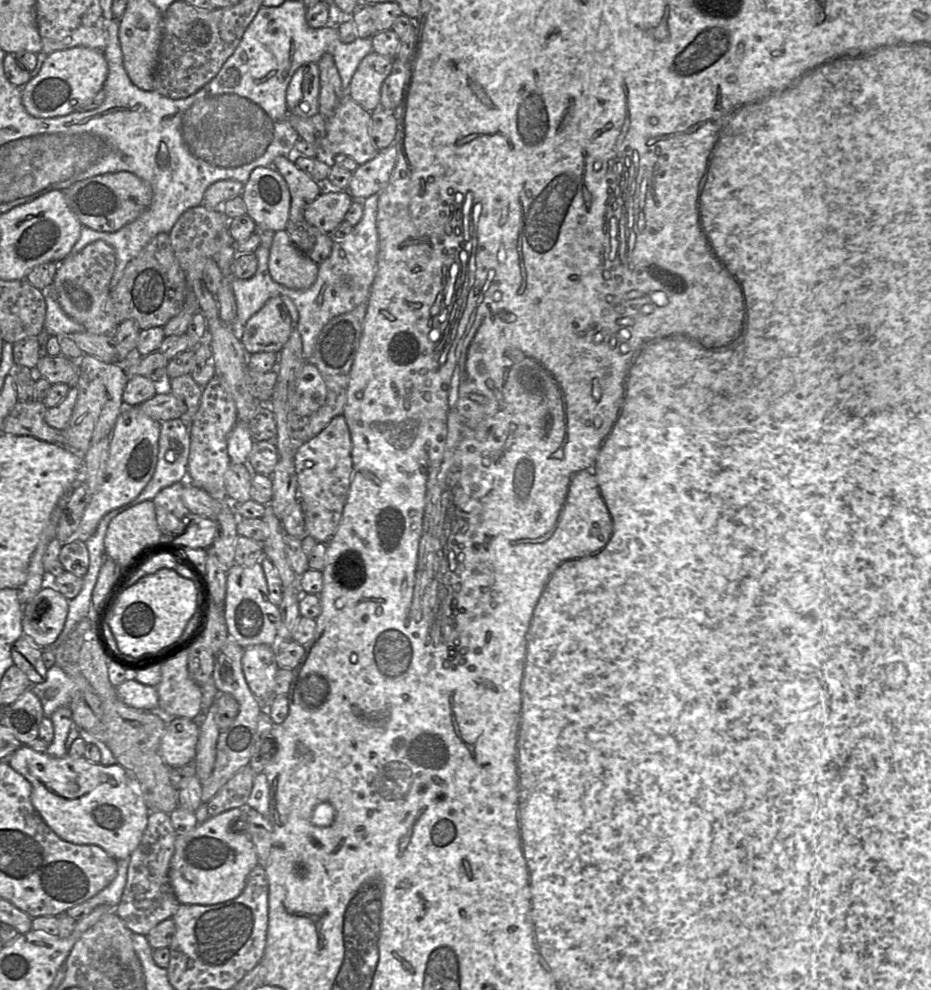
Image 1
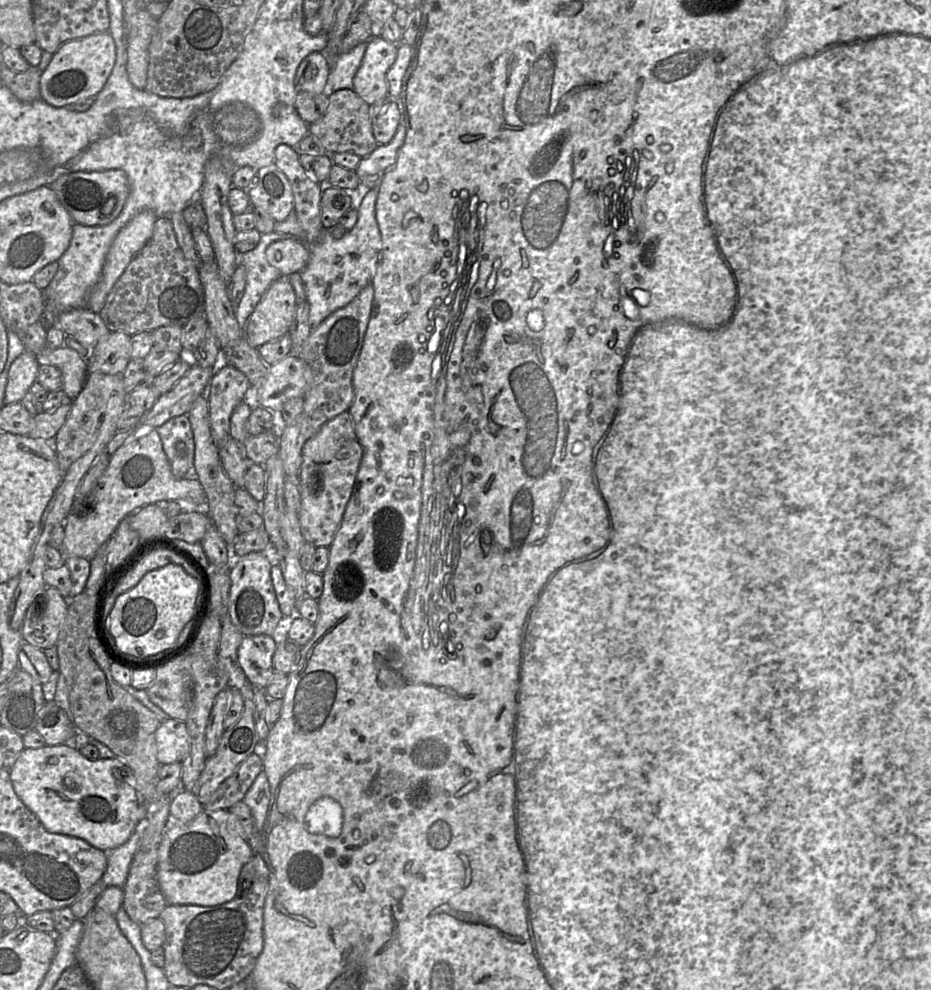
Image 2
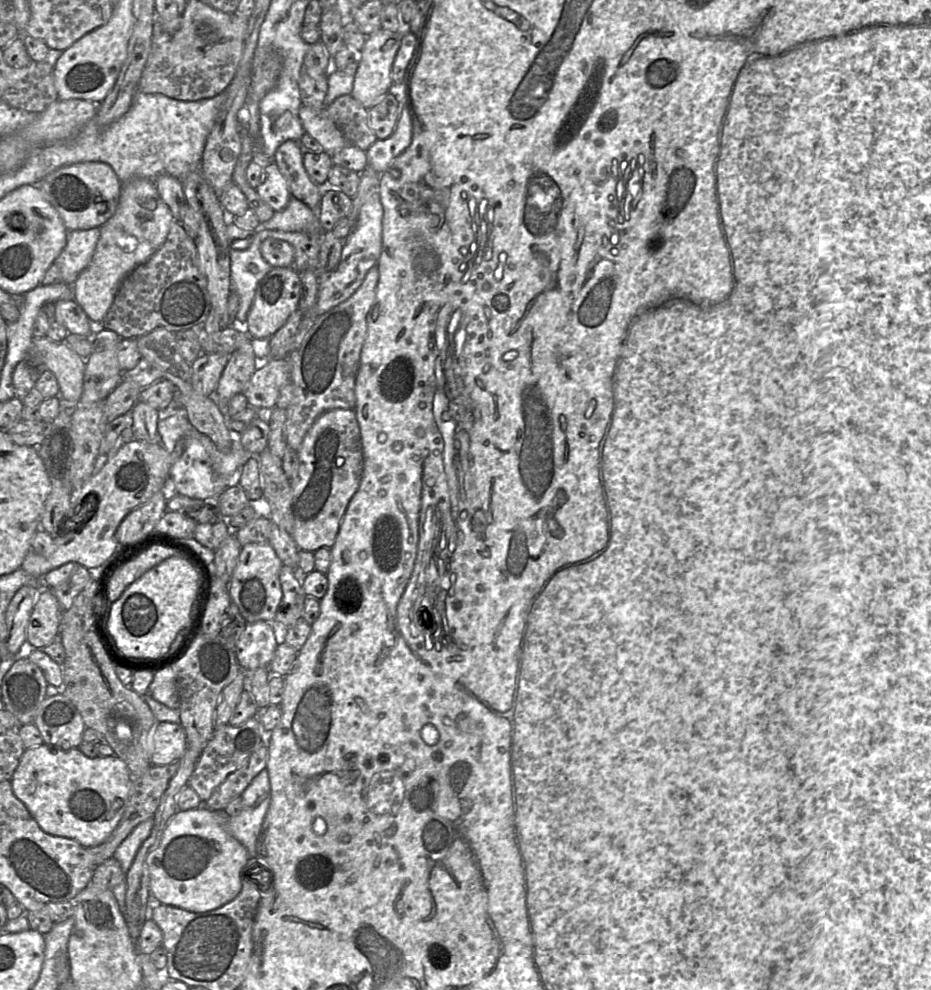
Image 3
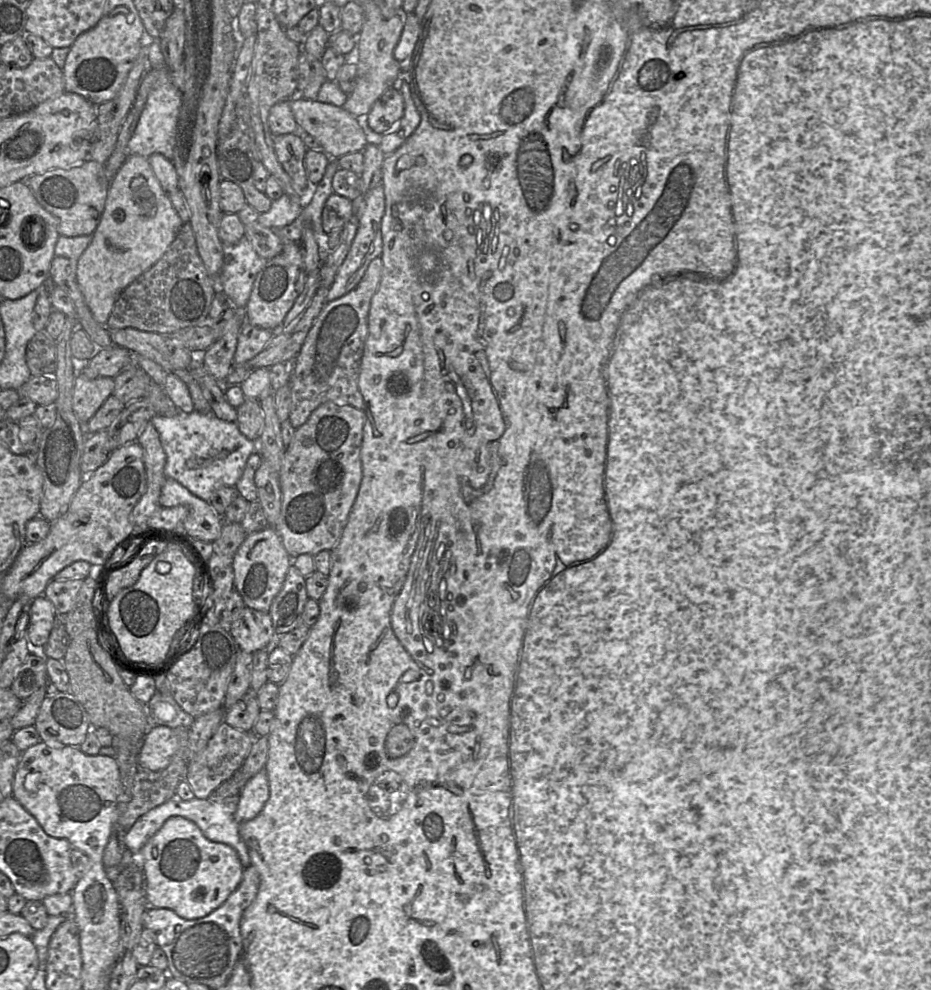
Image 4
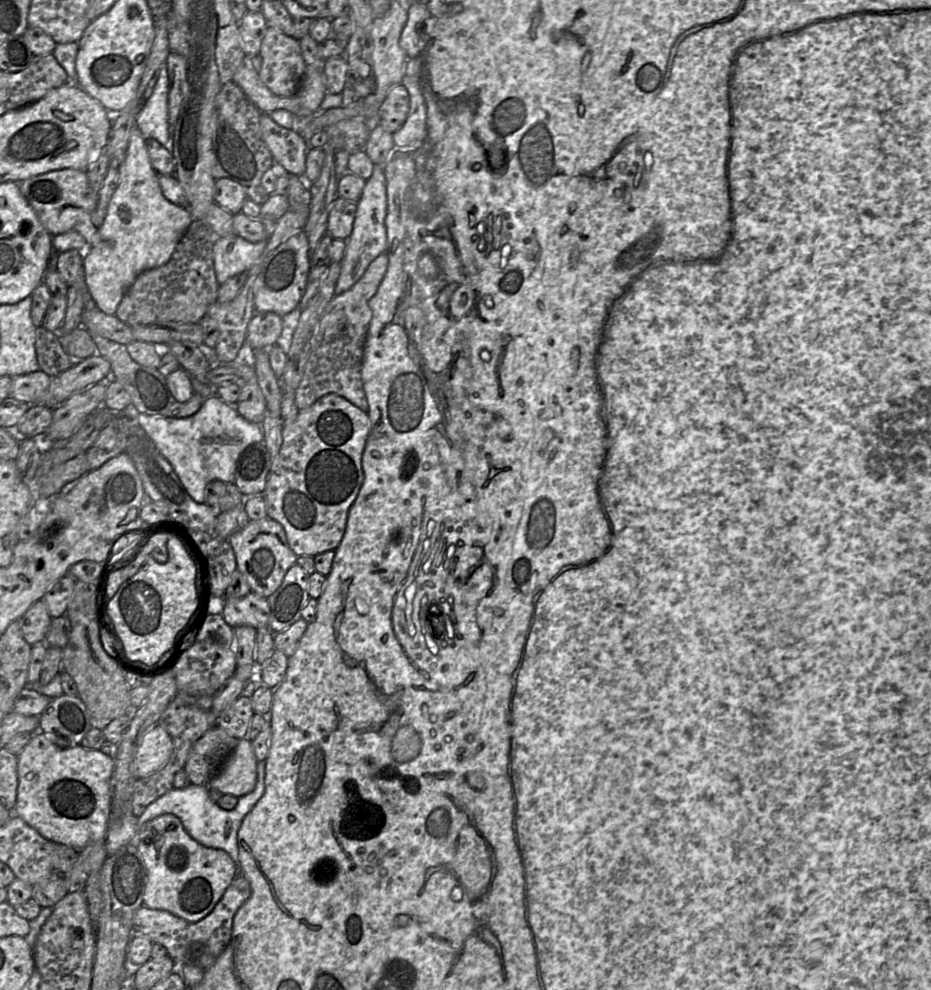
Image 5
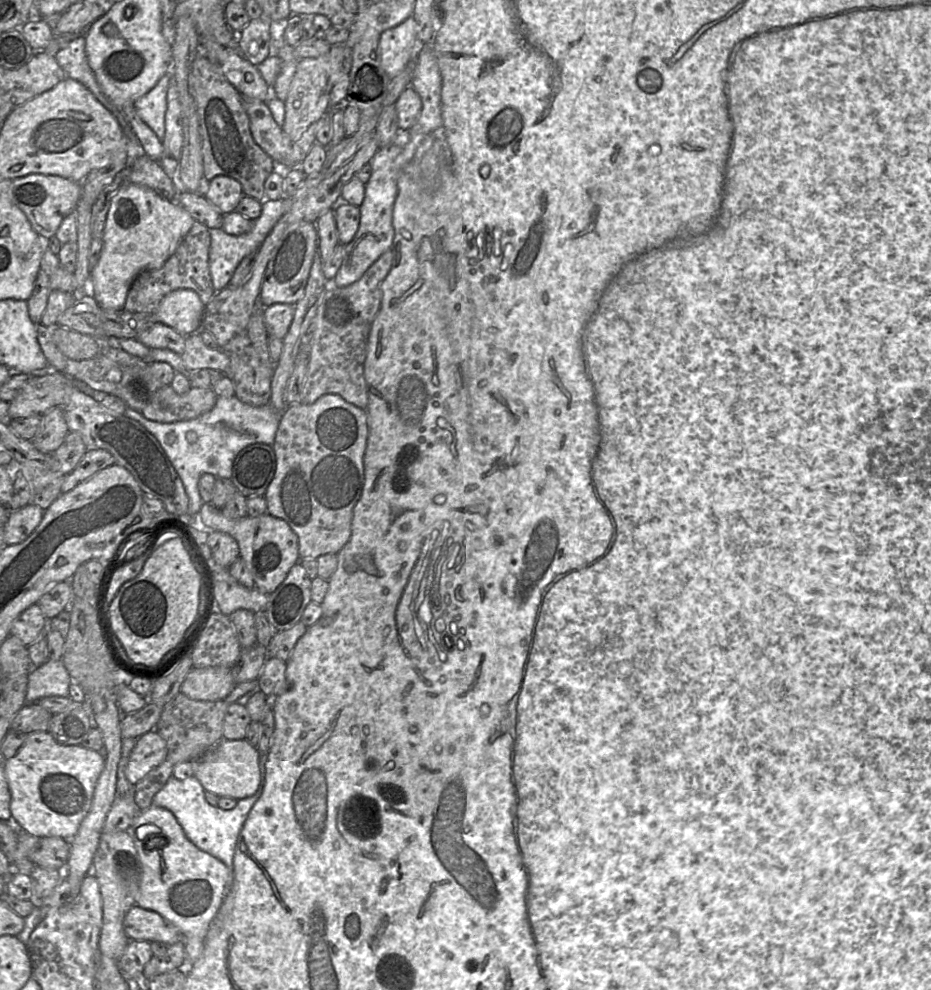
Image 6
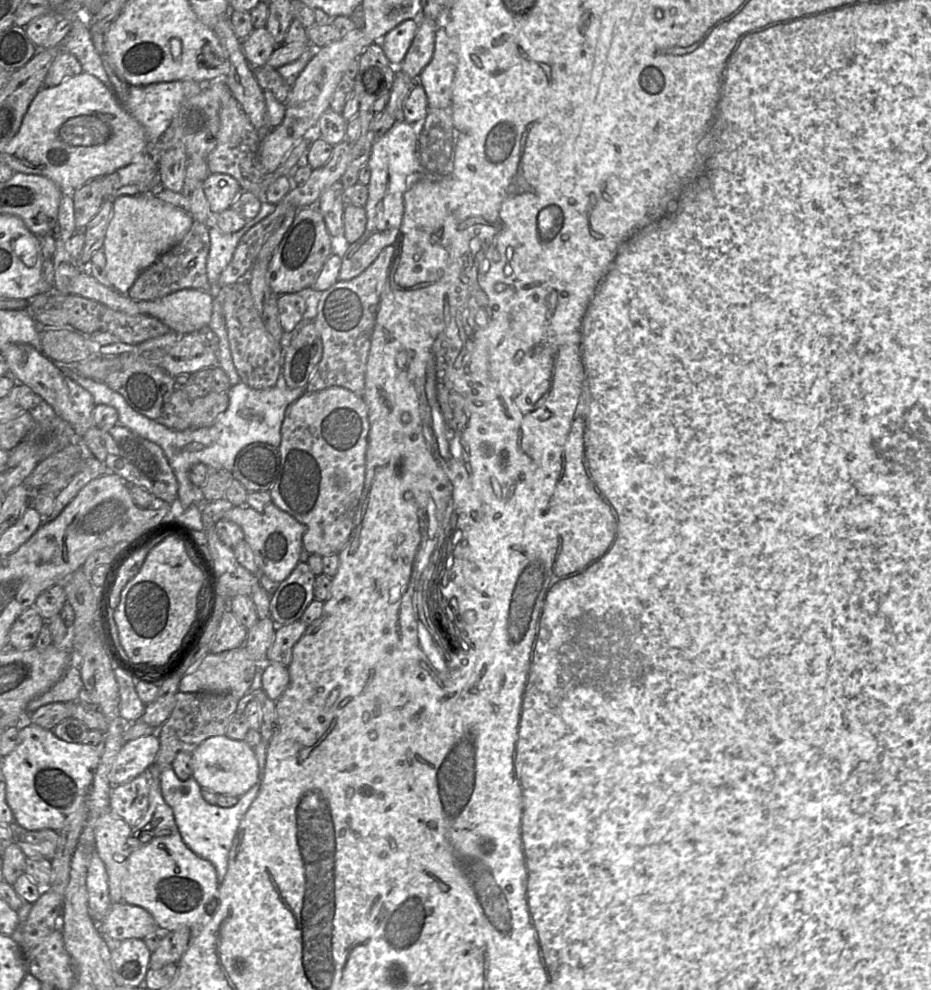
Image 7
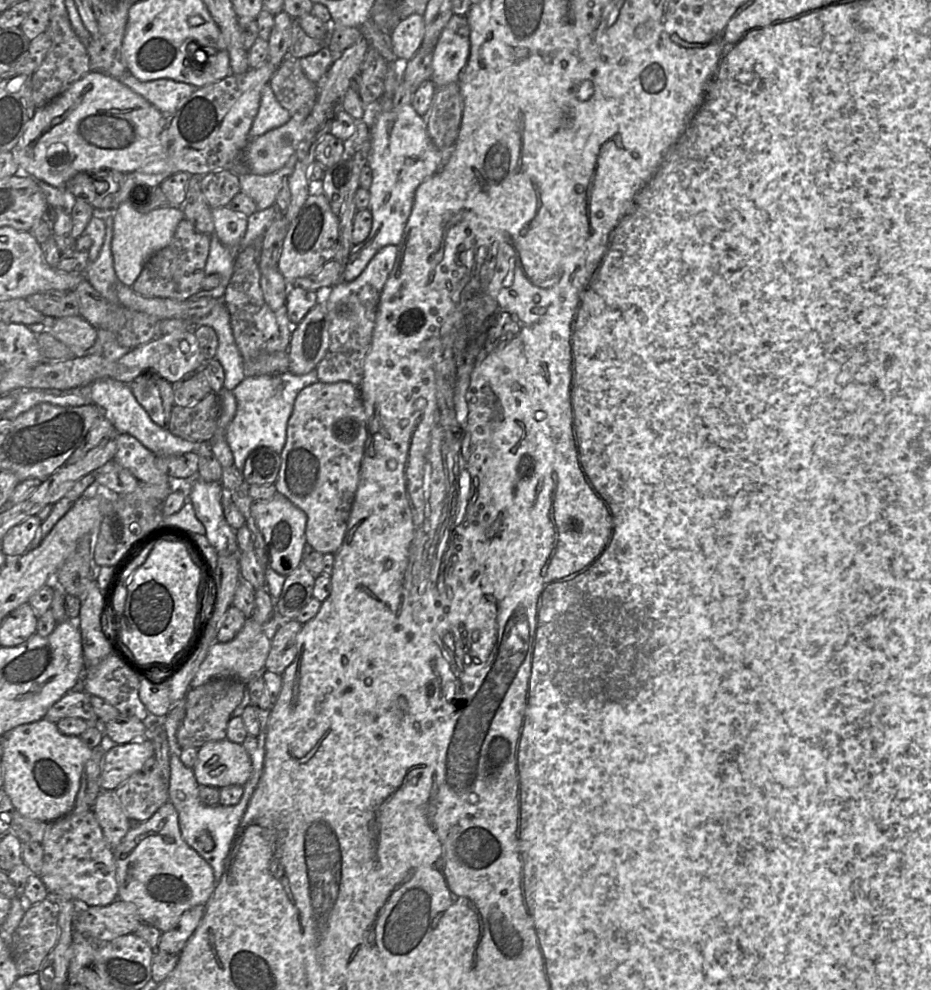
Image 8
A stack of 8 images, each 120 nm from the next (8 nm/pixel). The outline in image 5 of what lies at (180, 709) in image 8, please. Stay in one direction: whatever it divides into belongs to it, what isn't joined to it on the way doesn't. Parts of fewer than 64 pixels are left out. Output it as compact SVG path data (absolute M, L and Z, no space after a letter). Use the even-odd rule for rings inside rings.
M265 760L257 762L257 781L250 793L238 798L237 805L232 810L224 810L214 803L208 794L208 786L190 784L186 788L172 788L167 793L152 802L138 817L139 827L164 814L177 816L188 834L201 845L208 848L222 849L229 854L236 866L236 876L242 874L239 861L238 830L244 817L252 810L265 791Z

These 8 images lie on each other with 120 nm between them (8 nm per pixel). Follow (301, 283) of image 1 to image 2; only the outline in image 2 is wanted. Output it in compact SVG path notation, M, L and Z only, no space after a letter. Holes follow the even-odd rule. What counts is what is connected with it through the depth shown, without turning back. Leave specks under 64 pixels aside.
M290 238L270 244L266 249L266 257L268 262L282 275L290 276L306 268L310 253L304 242Z

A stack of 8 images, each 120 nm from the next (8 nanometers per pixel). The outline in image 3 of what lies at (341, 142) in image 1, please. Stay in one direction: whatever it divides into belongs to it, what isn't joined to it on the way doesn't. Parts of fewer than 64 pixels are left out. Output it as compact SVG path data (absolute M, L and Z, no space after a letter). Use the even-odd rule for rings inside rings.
M351 94L337 97L324 107L325 114L344 135L347 145L365 152L377 140L369 124L369 112Z

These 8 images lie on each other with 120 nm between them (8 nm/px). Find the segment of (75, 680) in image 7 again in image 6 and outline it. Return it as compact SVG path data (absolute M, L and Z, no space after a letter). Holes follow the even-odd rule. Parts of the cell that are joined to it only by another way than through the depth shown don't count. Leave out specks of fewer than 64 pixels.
M62 660L46 661L40 667L32 668L26 689L26 703L35 703L39 699L50 696L68 697L71 677Z

